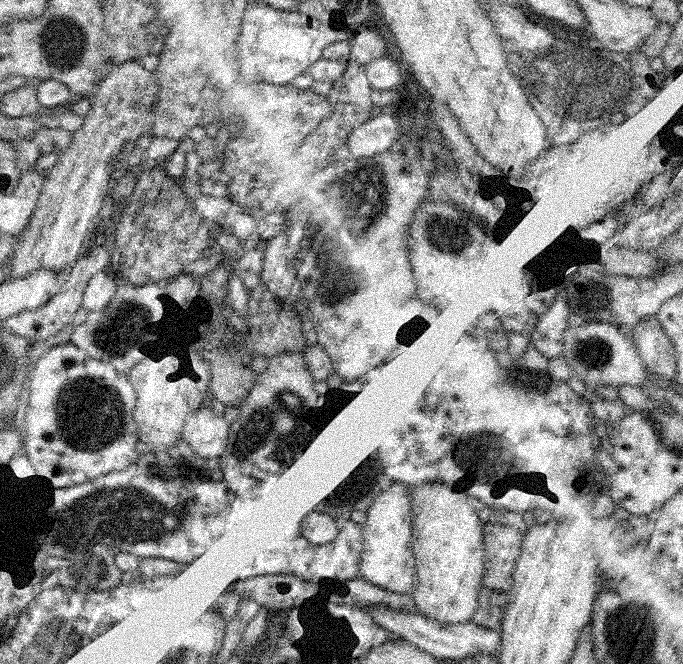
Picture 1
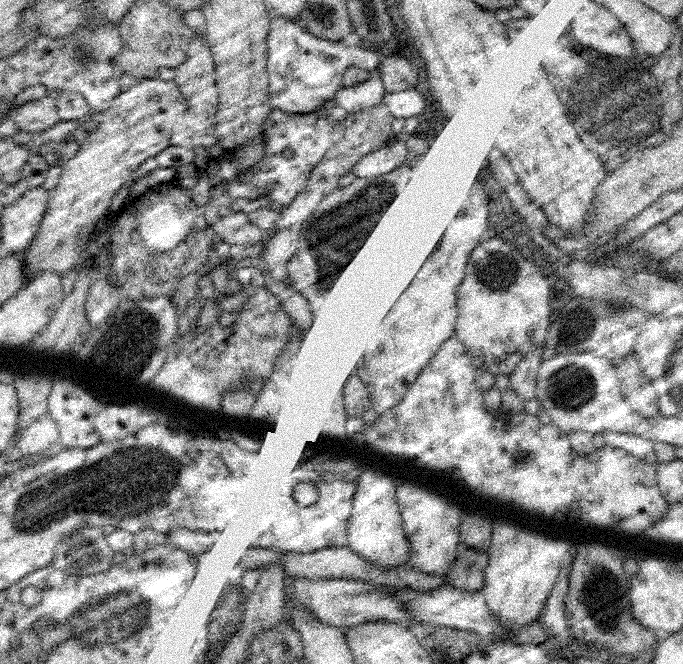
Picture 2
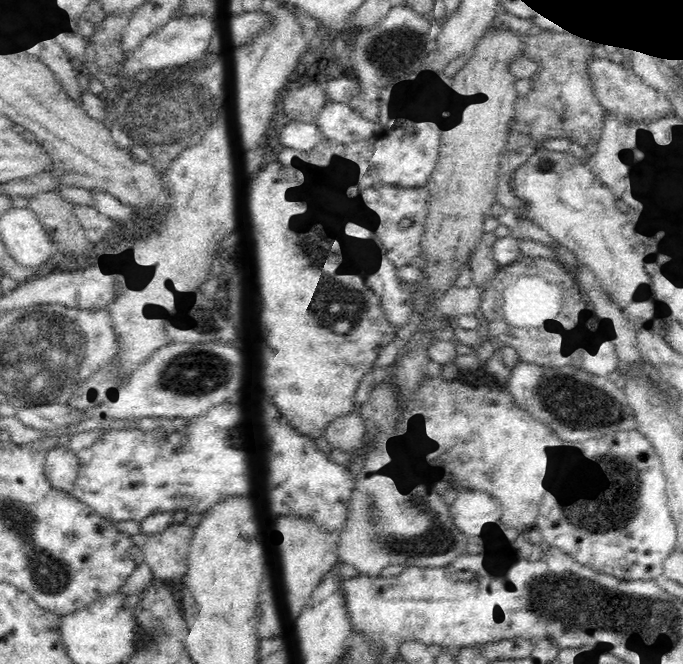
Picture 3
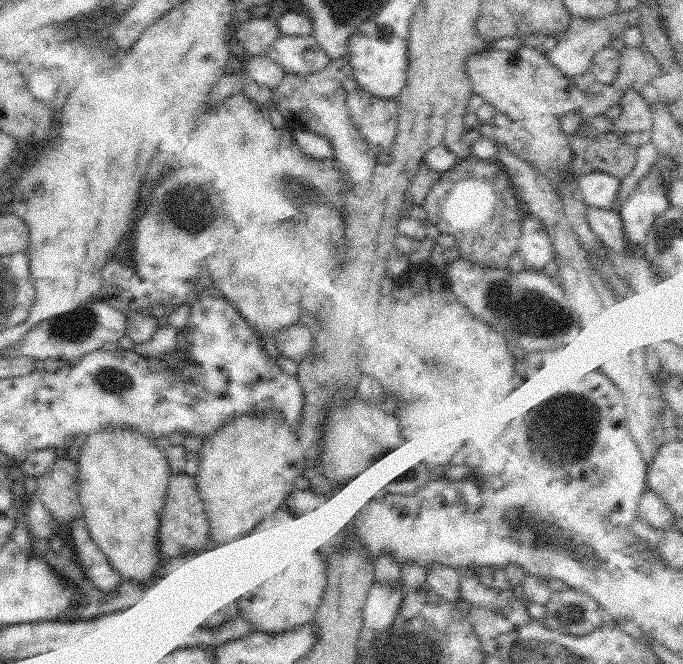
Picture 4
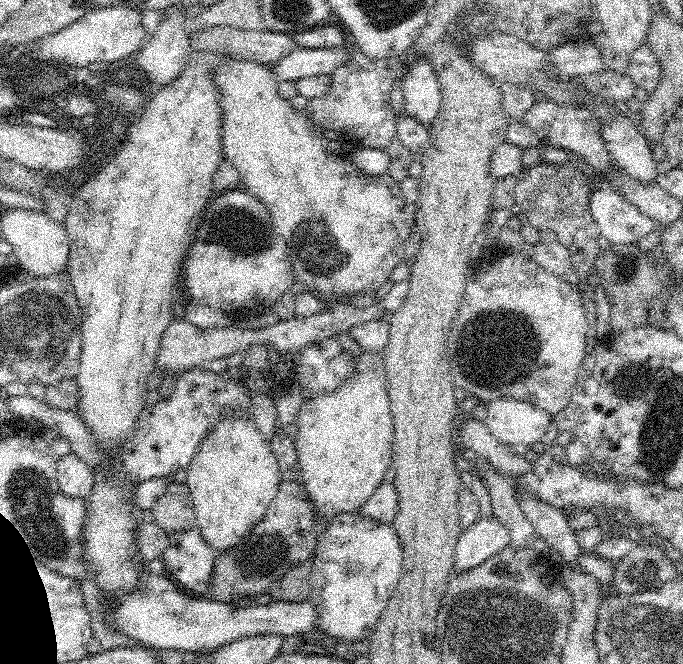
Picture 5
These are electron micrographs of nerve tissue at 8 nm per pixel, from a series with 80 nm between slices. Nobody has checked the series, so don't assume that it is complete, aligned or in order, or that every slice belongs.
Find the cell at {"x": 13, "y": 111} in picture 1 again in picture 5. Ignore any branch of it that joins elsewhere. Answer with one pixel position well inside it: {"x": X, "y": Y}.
{"x": 669, "y": 40}

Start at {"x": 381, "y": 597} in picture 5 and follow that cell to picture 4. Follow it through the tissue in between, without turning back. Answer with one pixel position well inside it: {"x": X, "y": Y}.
{"x": 289, "y": 596}

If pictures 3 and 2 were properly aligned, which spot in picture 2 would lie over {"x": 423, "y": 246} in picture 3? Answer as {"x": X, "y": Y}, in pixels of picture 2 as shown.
{"x": 270, "y": 174}

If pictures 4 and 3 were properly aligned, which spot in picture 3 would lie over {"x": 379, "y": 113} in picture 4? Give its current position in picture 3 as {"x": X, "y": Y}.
{"x": 400, "y": 212}

